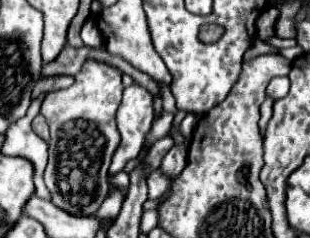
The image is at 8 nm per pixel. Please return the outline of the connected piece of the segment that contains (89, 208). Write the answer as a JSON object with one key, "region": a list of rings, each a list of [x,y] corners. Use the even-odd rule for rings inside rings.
{"region":[[[88,60],[86,66],[82,66],[82,70],[76,76],[76,82],[66,88],[66,90],[56,90],[46,94],[40,114],[46,118],[48,126],[50,126],[50,158],[48,158],[48,166],[44,170],[44,184],[50,190],[52,202],[54,206],[66,210],[68,214],[74,216],[92,216],[100,204],[104,202],[104,198],[108,196],[108,168],[112,162],[112,154],[118,148],[120,142],[120,134],[116,128],[116,110],[120,106],[122,100],[122,72],[106,66],[102,62],[94,62]]]}

